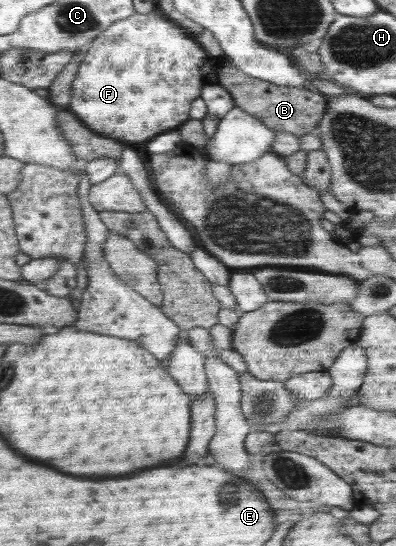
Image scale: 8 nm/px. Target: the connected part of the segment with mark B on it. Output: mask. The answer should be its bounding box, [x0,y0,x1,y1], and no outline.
[218,60,327,137]

